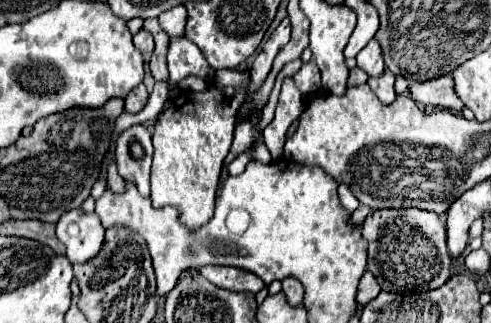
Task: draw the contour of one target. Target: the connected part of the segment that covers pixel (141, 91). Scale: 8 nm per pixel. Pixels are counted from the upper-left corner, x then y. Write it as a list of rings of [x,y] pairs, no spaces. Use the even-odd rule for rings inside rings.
[[[141,82],[137,88],[133,88],[127,98],[125,98],[125,110],[127,112],[139,112],[143,110],[143,106],[147,104],[147,98],[149,98],[149,92],[145,88],[145,84]]]

